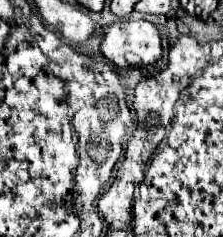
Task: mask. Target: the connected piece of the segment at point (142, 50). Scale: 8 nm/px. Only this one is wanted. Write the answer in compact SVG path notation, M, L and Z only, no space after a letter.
M119 20L105 30L101 52L111 64L127 70L127 54L139 58L143 66L153 66L161 60L163 46L155 24L147 20Z

